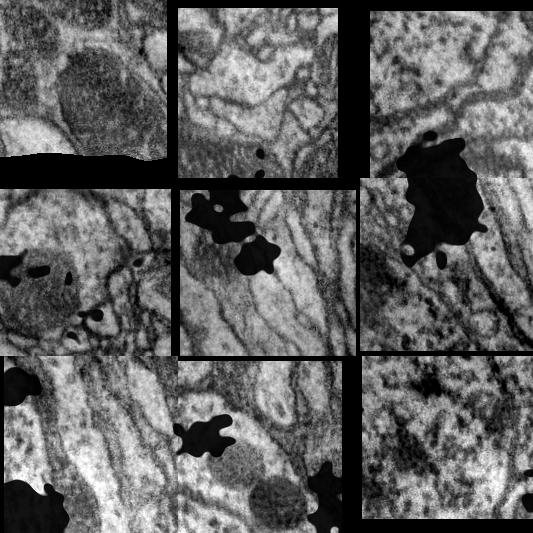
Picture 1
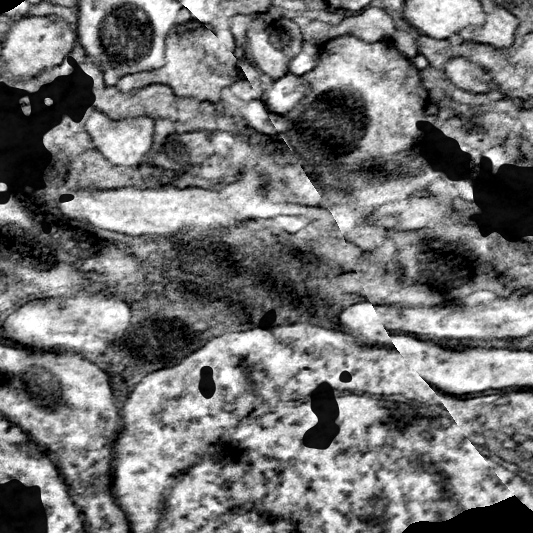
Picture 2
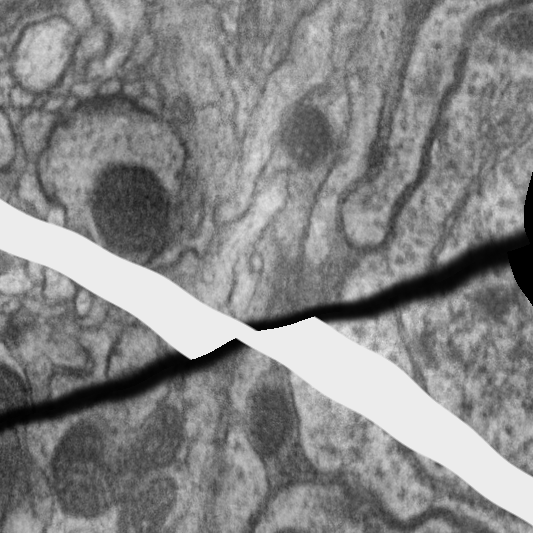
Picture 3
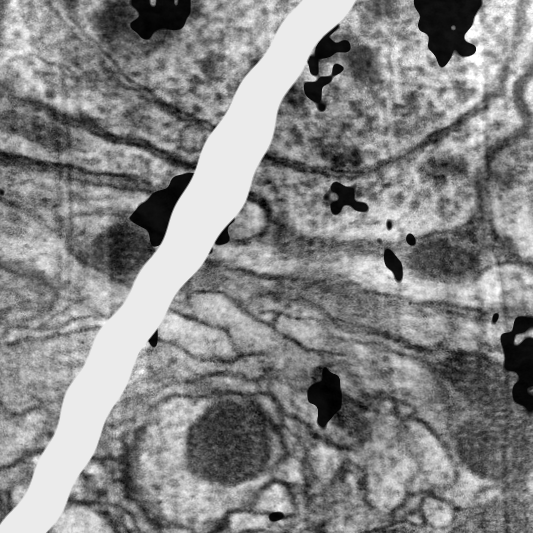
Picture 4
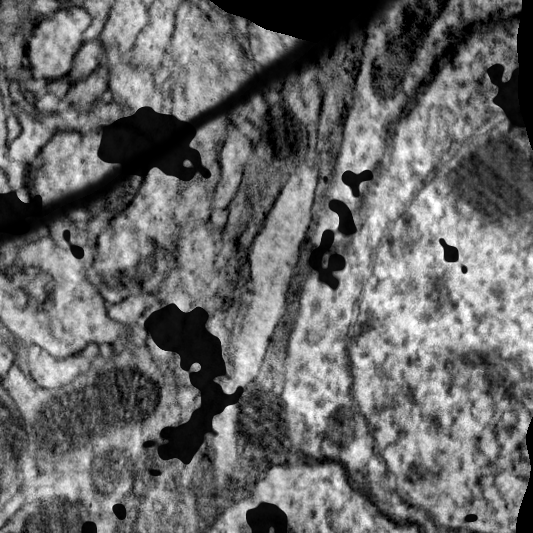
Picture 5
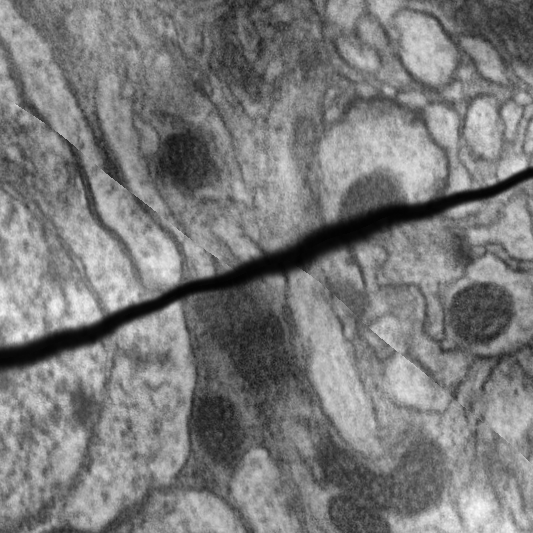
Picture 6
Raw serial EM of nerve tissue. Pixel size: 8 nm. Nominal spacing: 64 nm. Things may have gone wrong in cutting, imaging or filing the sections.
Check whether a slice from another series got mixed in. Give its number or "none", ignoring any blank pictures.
none

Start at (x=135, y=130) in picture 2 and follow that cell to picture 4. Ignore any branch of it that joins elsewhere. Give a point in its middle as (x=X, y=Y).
(x=437, y=471)

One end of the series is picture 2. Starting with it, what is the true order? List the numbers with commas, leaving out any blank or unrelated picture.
2, 6, 3, 4, 1, 5

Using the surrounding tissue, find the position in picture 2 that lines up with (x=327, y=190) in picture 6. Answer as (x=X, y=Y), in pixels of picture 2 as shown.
(x=373, y=156)

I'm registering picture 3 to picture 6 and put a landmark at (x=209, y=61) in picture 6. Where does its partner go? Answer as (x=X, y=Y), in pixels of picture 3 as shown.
(x=270, y=30)

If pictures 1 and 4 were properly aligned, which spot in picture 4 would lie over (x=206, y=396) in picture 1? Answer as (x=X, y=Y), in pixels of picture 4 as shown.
(x=489, y=212)

